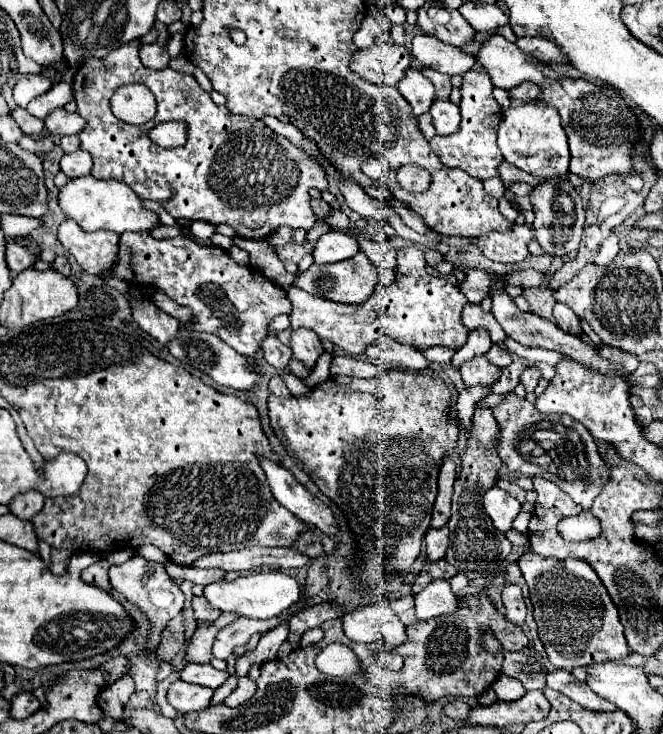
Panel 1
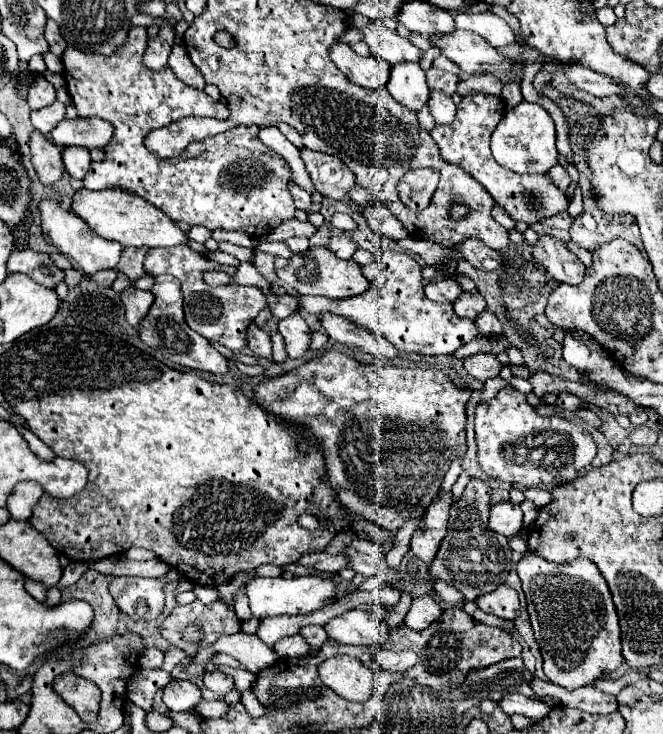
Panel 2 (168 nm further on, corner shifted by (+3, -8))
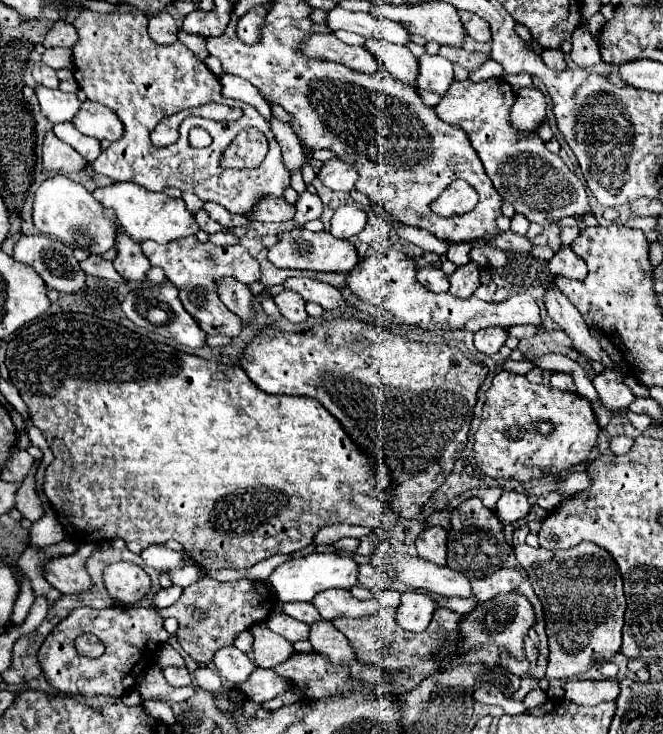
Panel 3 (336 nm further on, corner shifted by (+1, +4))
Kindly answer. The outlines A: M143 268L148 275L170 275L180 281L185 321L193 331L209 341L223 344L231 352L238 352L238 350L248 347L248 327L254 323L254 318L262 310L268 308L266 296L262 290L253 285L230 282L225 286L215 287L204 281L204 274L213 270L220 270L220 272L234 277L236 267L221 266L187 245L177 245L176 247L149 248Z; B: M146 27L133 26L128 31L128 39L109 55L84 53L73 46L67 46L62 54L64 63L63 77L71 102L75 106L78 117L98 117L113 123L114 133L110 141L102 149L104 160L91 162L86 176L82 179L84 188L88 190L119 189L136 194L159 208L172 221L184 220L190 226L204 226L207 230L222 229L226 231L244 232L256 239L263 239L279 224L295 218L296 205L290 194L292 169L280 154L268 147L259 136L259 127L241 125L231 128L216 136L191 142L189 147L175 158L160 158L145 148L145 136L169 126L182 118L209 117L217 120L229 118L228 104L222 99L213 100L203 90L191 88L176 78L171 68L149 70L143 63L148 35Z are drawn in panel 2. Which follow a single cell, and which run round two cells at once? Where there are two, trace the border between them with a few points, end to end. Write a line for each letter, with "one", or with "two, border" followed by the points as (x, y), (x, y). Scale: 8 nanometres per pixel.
A: one
B: one

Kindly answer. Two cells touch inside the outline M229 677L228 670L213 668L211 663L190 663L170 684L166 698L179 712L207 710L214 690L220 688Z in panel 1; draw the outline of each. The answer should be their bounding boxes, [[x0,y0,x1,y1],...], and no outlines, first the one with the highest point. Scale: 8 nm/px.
[[179,664,230,690],[166,678,213,713]]

